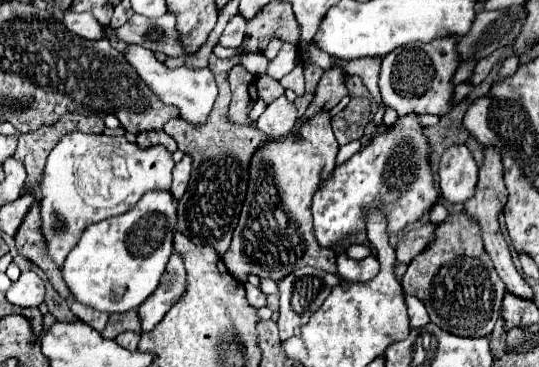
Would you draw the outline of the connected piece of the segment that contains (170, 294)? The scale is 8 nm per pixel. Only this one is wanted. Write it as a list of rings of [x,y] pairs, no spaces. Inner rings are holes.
[[[174,252],[170,256],[170,262],[158,288],[150,294],[150,300],[146,300],[146,304],[138,308],[138,314],[142,316],[142,332],[152,330],[166,316],[166,312],[182,298],[184,292],[186,292],[186,268],[182,256]]]

